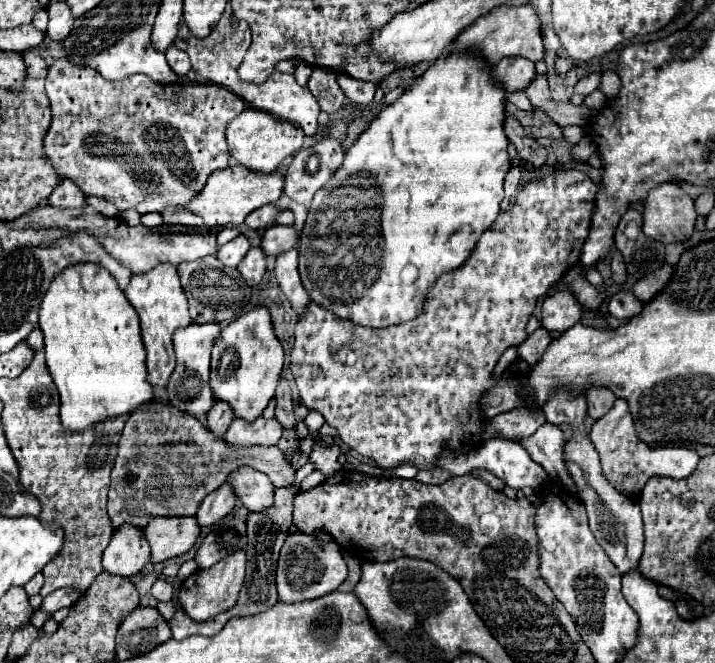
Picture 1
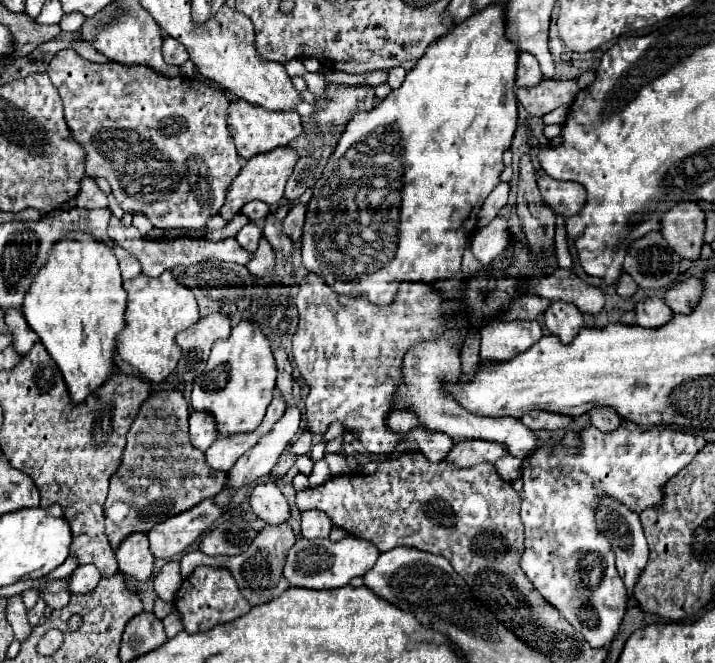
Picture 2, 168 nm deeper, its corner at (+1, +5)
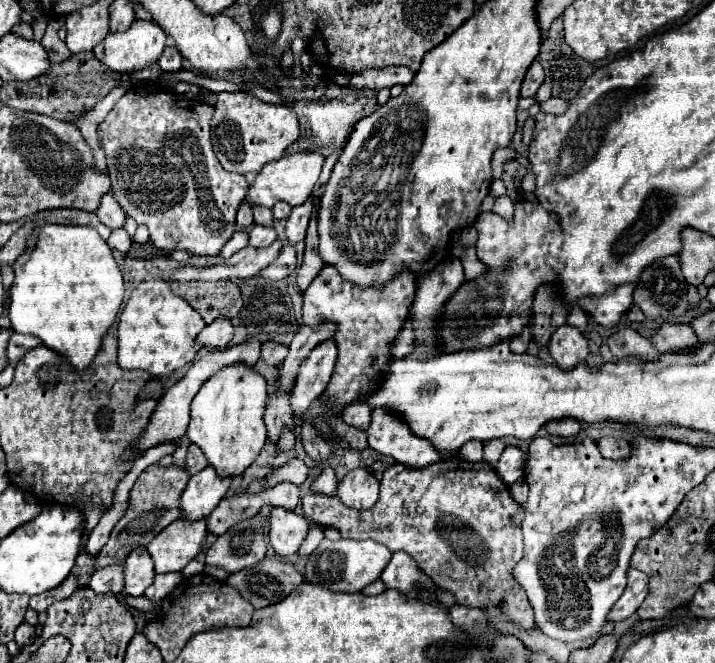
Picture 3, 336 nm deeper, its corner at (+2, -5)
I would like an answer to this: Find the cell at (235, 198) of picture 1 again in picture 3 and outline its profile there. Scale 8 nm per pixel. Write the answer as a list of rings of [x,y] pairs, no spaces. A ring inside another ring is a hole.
[[[298,152],[298,154],[290,154],[290,156],[282,156],[280,160],[268,162],[260,174],[256,176],[256,182],[250,186],[248,204],[260,204],[266,208],[272,208],[276,202],[288,202],[290,206],[300,206],[306,200],[312,198],[312,188],[318,182],[322,164],[324,164],[324,156],[318,152]]]

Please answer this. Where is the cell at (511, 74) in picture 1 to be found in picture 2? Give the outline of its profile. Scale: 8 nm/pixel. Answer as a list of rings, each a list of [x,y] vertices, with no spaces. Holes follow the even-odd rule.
[[[521,52],[519,60],[517,60],[517,78],[515,78],[515,86],[537,86],[541,82],[541,68],[535,60],[533,54],[529,52]]]

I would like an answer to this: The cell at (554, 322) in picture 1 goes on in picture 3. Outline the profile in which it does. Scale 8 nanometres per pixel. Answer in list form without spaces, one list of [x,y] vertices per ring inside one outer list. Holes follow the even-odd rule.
[[[560,326],[552,340],[550,340],[550,356],[554,358],[554,364],[562,370],[572,370],[578,364],[584,364],[590,348],[584,334],[574,326]]]

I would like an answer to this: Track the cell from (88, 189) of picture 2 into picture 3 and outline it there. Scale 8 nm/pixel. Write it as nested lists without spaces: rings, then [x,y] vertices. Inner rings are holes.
[[[106,194],[104,198],[102,198],[102,204],[100,204],[100,208],[98,208],[98,218],[100,218],[100,222],[102,224],[106,224],[108,228],[122,228],[124,224],[126,224],[126,214],[124,214],[124,210],[120,208],[120,204],[114,200],[114,196],[112,194]]]

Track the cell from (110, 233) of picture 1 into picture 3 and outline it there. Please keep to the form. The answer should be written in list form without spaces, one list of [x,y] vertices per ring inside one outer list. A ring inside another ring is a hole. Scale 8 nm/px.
[[[276,240],[266,248],[244,248],[240,252],[236,252],[232,258],[226,260],[226,264],[220,266],[212,266],[212,268],[192,268],[192,266],[184,266],[180,270],[174,272],[172,280],[178,282],[190,282],[190,280],[234,280],[234,278],[252,278],[256,276],[262,268],[270,266],[272,260],[278,258],[280,250],[282,250],[282,242]]]

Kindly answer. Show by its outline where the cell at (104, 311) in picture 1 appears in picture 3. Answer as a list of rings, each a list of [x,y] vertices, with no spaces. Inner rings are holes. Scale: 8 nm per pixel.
[[[42,224],[26,240],[26,252],[14,262],[14,282],[10,286],[12,330],[38,336],[44,346],[62,354],[78,372],[86,370],[100,350],[102,336],[110,330],[124,300],[122,272],[108,244],[94,228],[70,224]]]

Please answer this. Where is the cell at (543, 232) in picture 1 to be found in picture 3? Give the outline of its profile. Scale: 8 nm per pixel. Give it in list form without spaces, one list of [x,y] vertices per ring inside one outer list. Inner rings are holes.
[[[326,266],[320,276],[304,292],[304,324],[318,328],[324,322],[334,322],[338,332],[334,340],[338,344],[338,360],[332,374],[332,380],[320,402],[326,404],[328,398],[334,398],[330,412],[340,412],[348,404],[364,400],[372,390],[382,384],[384,372],[390,364],[390,346],[394,336],[406,322],[410,306],[416,294],[416,278],[412,272],[402,270],[392,282],[386,282],[380,288],[360,288],[356,284],[344,282],[334,266]]]

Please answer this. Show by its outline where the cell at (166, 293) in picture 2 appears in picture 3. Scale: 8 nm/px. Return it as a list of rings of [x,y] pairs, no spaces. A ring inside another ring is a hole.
[[[150,278],[140,282],[118,322],[118,364],[124,370],[146,370],[152,376],[166,376],[186,364],[190,364],[202,350],[196,336],[204,328],[202,316],[180,296],[172,294],[170,284],[164,278]]]

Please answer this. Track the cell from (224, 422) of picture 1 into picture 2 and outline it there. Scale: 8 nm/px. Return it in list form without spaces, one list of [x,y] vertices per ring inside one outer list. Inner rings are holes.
[[[193,412],[189,418],[191,442],[199,450],[207,450],[217,440],[217,424],[213,424],[213,416],[205,416],[205,412]]]

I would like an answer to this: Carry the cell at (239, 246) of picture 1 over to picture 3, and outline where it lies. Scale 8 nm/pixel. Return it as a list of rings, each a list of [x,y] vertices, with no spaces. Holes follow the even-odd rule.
[[[254,226],[250,232],[250,246],[264,248],[278,238],[278,232],[272,226]]]

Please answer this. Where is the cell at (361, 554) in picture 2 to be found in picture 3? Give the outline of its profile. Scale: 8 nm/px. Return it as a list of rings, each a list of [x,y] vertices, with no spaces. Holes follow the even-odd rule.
[[[328,540],[322,542],[306,560],[306,580],[326,586],[332,592],[362,592],[368,584],[376,582],[390,562],[392,552],[372,540]]]

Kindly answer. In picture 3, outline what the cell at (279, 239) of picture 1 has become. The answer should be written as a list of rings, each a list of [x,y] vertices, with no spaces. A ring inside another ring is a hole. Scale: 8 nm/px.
[[[304,202],[296,208],[292,208],[292,212],[286,220],[286,236],[288,236],[290,244],[298,244],[304,240],[306,228],[310,222],[310,214],[312,214],[312,202]]]

